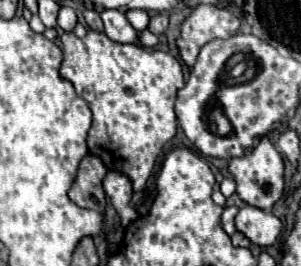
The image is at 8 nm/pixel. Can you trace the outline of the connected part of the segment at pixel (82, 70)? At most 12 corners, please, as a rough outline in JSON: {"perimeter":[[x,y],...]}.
{"perimeter":[[66,31],[90,153],[140,191],[176,135],[182,63]]}

